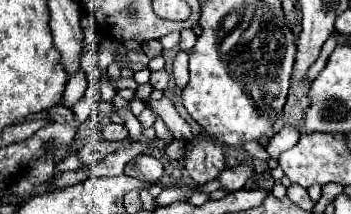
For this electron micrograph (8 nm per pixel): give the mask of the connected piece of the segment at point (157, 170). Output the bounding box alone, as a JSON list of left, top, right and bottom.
[124,155,164,181]

